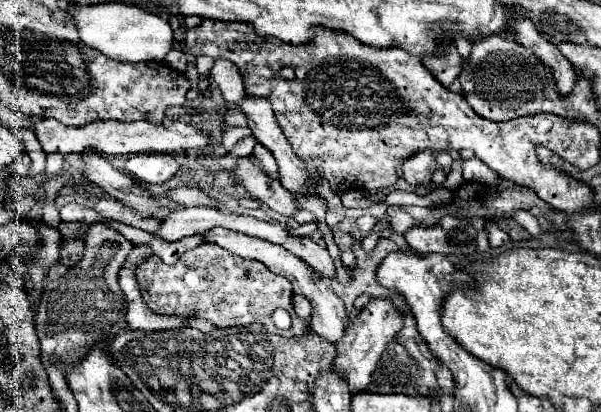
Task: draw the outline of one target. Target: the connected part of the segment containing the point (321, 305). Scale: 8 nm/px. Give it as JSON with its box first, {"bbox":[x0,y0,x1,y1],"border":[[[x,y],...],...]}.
{"bbox":[205,227,349,343],"border":[[[215,227],[215,229],[207,231],[205,237],[207,237],[209,243],[217,243],[219,247],[223,247],[223,249],[235,253],[235,255],[241,255],[241,257],[247,257],[247,259],[257,259],[257,261],[261,261],[263,265],[267,265],[273,273],[289,279],[291,285],[293,285],[293,293],[307,297],[309,303],[311,303],[311,319],[309,319],[311,329],[313,329],[317,335],[321,335],[321,337],[325,337],[327,341],[331,341],[331,343],[335,343],[337,339],[343,337],[345,325],[347,325],[347,321],[349,321],[349,317],[347,317],[347,313],[345,313],[345,305],[343,305],[343,301],[331,291],[329,283],[323,281],[321,277],[317,277],[315,271],[313,271],[309,265],[305,265],[305,261],[301,261],[299,257],[295,257],[293,253],[289,253],[289,251],[287,251],[285,247],[281,247],[281,245],[269,243],[269,241],[265,241],[265,239],[259,239],[259,237],[251,237],[251,235],[245,235],[245,233],[237,233],[237,231],[231,231],[231,229],[223,229],[223,227]]]}

